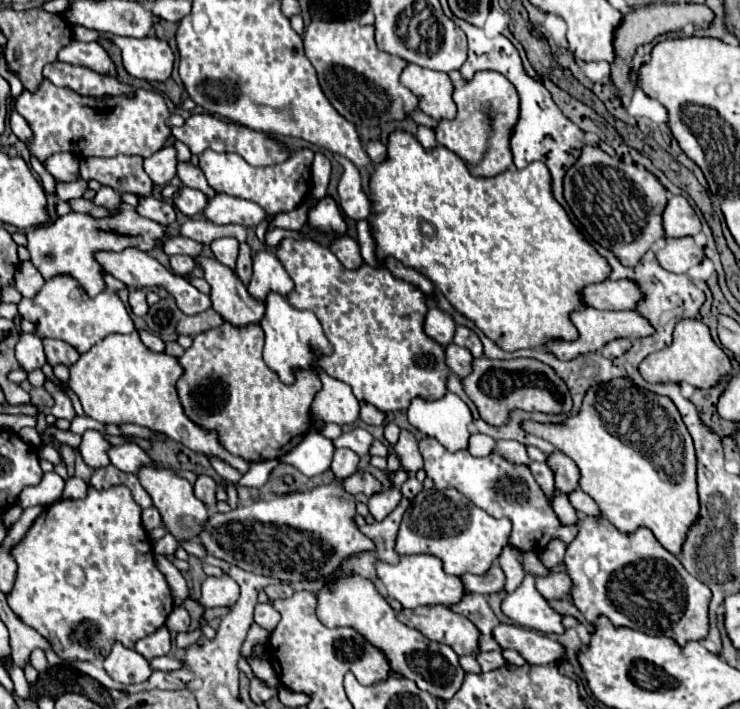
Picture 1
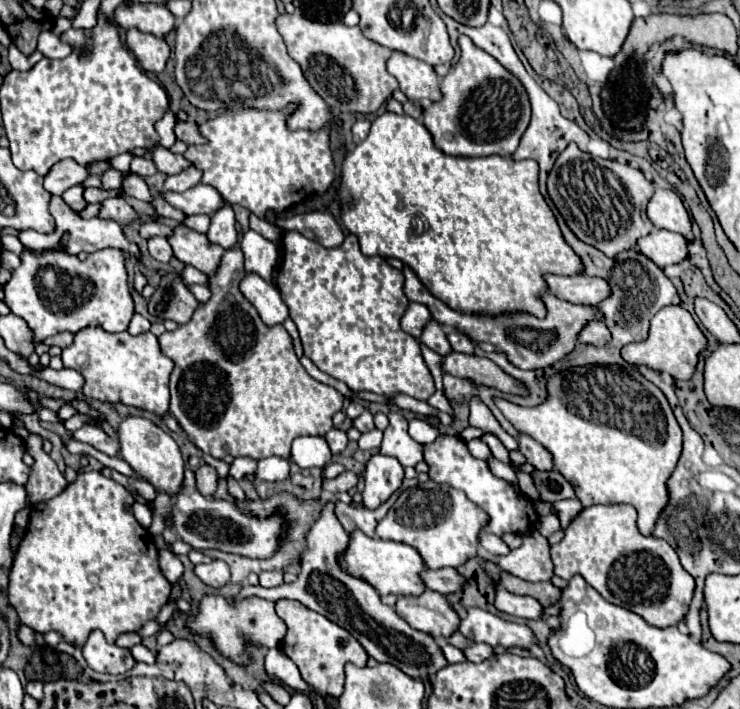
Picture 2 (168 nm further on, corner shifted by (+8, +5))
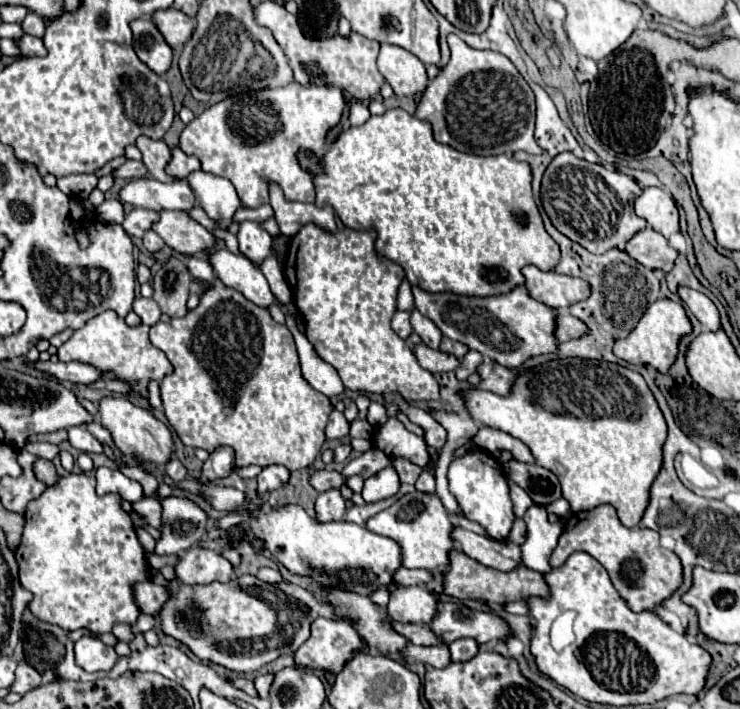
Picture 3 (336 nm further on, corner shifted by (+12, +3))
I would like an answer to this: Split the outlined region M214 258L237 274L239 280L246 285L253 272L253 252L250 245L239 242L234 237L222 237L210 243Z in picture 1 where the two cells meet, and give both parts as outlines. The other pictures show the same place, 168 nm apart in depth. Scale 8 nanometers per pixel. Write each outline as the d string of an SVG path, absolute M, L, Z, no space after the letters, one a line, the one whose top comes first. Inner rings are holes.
M222 237L210 243L214 258L224 266L228 266L235 274L236 260L239 254L239 241L234 237Z
M246 241L239 242L239 254L236 260L236 272L239 280L247 285L253 272L253 252L250 245Z

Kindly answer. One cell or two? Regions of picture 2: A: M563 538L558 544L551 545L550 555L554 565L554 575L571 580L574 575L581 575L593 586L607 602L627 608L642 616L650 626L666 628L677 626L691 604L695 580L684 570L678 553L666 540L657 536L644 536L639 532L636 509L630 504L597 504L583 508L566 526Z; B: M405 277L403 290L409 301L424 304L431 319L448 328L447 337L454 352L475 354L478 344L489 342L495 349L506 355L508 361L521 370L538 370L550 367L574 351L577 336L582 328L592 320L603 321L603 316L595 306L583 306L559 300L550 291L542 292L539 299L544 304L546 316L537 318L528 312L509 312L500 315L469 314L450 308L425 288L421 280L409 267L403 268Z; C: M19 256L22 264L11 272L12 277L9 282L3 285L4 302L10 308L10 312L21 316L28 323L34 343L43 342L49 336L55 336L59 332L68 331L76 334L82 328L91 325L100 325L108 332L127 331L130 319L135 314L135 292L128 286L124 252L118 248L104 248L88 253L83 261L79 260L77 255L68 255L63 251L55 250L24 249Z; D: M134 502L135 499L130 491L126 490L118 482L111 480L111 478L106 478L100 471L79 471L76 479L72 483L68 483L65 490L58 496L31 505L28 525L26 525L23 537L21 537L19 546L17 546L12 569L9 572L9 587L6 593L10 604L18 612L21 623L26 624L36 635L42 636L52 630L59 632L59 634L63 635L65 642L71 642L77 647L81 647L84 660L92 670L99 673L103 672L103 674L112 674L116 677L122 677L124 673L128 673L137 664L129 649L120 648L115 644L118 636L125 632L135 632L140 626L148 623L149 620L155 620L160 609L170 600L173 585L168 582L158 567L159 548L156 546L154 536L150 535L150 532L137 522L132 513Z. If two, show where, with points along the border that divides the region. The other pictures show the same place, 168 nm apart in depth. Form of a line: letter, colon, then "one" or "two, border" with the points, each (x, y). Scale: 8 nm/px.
A: one
B: two, border (448, 330), (454, 329), (463, 332), (476, 345)
C: one
D: two, border (114, 643), (110, 643), (98, 629), (94, 629), (87, 636), (81, 647)

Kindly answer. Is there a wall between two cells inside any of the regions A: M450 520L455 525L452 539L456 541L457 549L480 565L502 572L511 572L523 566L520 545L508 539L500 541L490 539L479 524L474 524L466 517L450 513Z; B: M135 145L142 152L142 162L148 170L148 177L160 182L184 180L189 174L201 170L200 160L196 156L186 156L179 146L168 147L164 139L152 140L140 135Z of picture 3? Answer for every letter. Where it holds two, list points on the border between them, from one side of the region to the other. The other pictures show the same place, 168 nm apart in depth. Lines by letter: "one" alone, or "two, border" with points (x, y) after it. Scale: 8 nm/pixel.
A: two, border (455, 526), (458, 525), (463, 529), (477, 532), (486, 537)
B: two, border (171, 148), (171, 158), (164, 170), (174, 179)

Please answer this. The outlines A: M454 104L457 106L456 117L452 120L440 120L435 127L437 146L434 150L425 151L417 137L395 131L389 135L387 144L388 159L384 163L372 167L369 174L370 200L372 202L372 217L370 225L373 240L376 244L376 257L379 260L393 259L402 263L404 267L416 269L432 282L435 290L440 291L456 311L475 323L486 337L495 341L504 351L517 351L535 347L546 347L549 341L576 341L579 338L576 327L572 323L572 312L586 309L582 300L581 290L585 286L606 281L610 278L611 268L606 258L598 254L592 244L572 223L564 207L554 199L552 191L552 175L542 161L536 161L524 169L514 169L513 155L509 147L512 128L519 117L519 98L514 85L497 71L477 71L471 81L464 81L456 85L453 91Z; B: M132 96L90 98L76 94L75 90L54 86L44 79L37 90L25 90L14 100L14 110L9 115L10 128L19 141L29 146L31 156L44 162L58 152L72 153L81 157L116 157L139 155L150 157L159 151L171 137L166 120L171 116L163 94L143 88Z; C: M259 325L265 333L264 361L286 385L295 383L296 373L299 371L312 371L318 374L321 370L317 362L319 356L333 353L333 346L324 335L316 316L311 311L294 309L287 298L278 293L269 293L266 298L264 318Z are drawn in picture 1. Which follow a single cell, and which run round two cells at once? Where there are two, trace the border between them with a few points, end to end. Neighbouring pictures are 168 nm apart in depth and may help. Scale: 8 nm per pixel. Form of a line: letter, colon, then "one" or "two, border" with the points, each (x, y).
A: two, border (437, 145), (445, 146), (451, 150), (474, 176), (494, 176), (506, 169), (512, 168)
B: two, border (14, 108), (27, 122), (28, 127), (32, 131), (32, 138), (28, 144)
C: one

